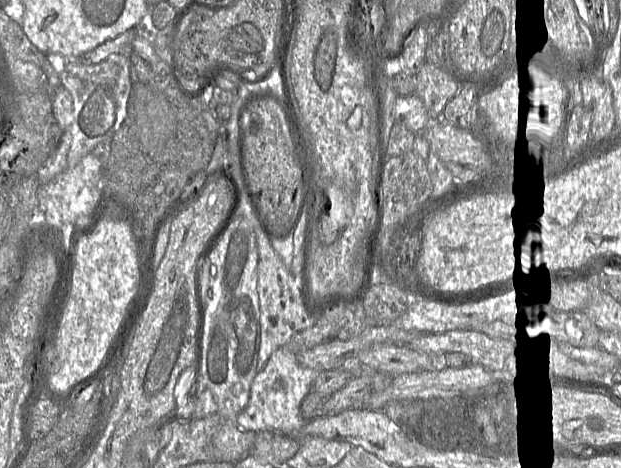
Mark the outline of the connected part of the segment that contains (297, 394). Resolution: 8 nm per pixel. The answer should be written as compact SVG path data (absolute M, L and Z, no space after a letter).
M278 348L256 374L250 388L249 402L236 416L235 423L244 431L276 431L284 435L298 433L306 423L300 414L301 402L312 391L319 372L302 366L295 354L286 348Z

